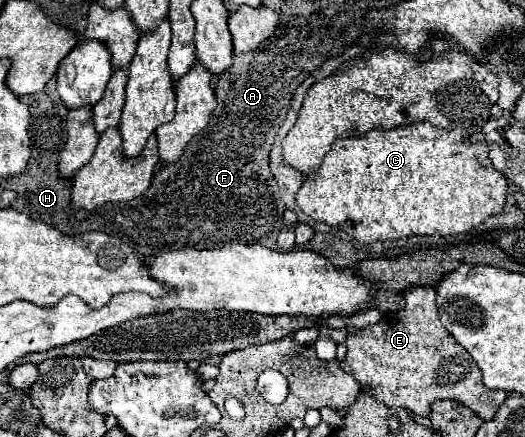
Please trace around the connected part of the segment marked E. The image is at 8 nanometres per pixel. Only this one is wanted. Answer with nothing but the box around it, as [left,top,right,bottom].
[342,287,506,421]

